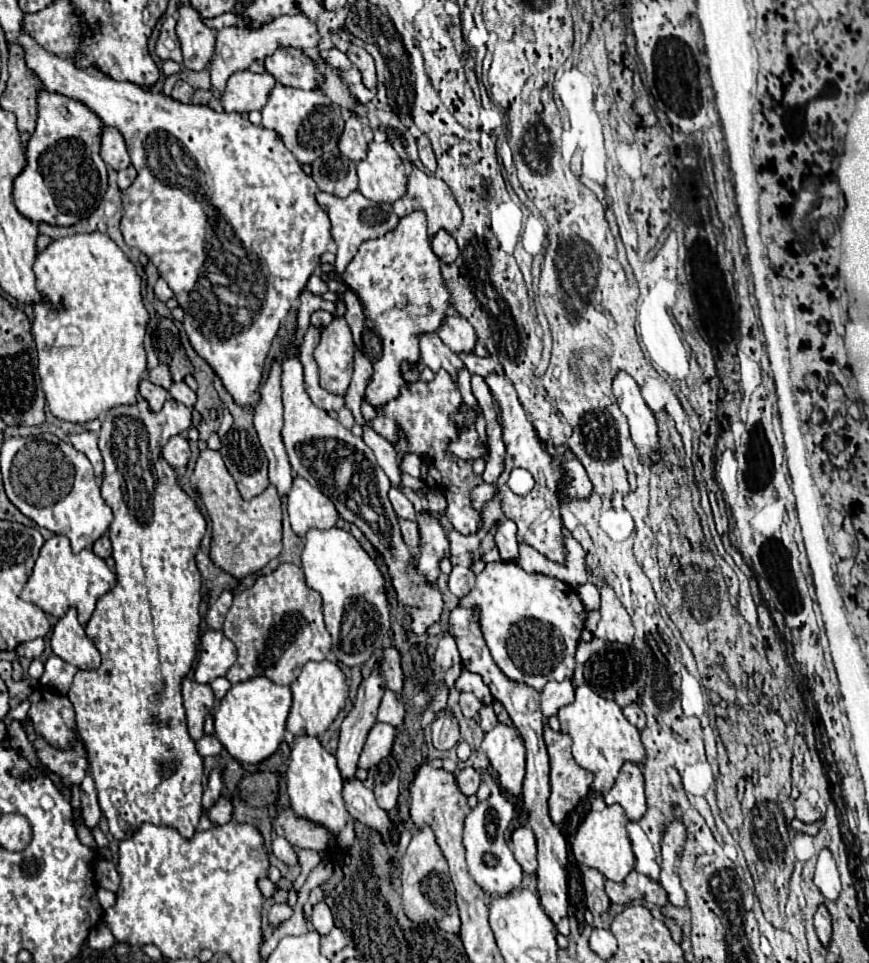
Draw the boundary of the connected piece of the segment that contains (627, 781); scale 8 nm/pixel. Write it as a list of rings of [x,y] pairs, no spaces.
[[[624,763],[616,785],[604,795],[604,803],[618,803],[626,811],[630,821],[640,821],[646,813],[646,795],[644,795],[644,777],[638,765]]]

